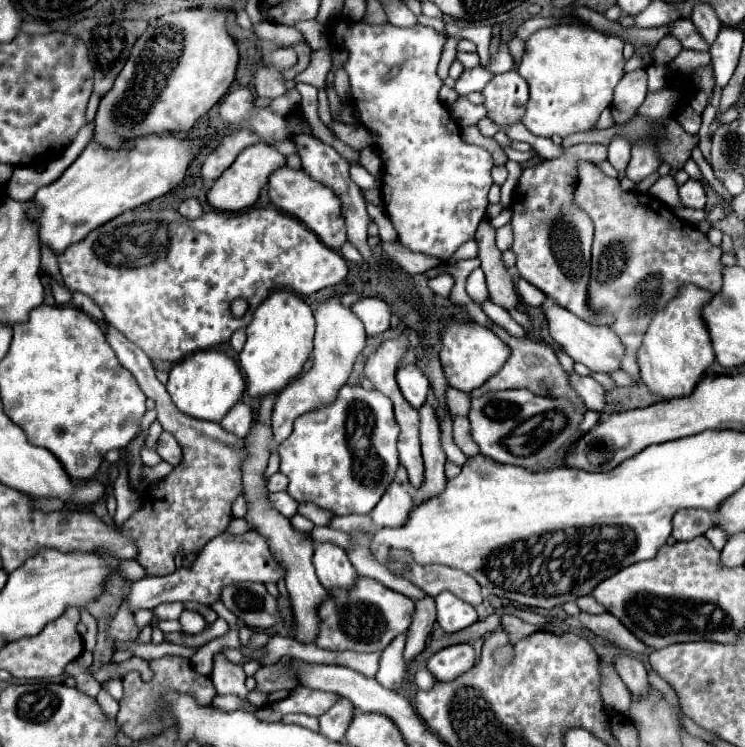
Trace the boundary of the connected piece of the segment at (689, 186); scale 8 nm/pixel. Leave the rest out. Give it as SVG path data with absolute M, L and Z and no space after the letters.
M689 179L687 183L683 183L683 185L679 187L679 197L681 197L681 201L683 201L685 207L705 209L705 203L707 203L705 187L703 187L701 181L697 181L697 179Z

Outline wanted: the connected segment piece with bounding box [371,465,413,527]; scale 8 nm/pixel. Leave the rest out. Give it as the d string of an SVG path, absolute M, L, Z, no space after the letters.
M399 465L397 475L381 501L371 511L371 519L379 527L395 527L403 525L407 521L409 511L413 509L413 497L411 497L411 483L407 477L407 471L403 465Z

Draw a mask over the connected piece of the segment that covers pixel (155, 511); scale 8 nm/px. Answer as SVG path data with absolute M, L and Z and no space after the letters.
M105 325L105 337L115 351L119 363L133 373L141 391L157 403L157 421L165 431L173 433L183 449L183 461L163 479L163 483L151 491L151 511L143 511L143 505L129 521L121 525L123 533L129 535L137 547L137 561L147 569L149 575L169 575L175 571L175 553L199 553L207 541L225 531L231 515L231 503L241 495L241 459L245 457L245 441L223 433L219 423L201 421L183 415L171 401L165 385L155 377L151 359L113 325Z

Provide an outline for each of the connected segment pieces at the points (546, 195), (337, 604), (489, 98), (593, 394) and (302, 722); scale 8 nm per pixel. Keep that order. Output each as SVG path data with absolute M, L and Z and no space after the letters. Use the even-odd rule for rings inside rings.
M579 143L573 145L569 149L565 149L565 155L559 159L551 159L551 161L543 161L537 167L527 167L523 171L523 177L519 181L519 187L515 189L513 195L513 233L515 233L515 255L517 255L517 271L519 275L529 281L531 285L535 285L537 289L541 289L549 299L553 299L557 305L565 307L567 311L575 313L577 317L581 317L583 321L589 321L591 325L613 325L615 317L611 313L595 313L589 307L589 269L591 269L591 241L593 241L593 225L591 219L581 213L575 205L573 205L573 191L575 191L575 183L577 183L577 169L575 169L575 161L577 159L585 159L591 163L603 161L607 157L607 147L599 145L599 143ZM553 205L559 205L561 215L557 217L557 223L553 225L553 219L549 217L549 211Z
M359 577L355 583L355 589L345 591L337 589L329 593L329 599L319 607L321 615L321 629L315 645L323 649L335 649L335 651L383 651L397 635L405 633L413 621L415 613L415 601L391 591L389 587L381 585L375 579Z
M515 71L495 75L489 85L483 89L487 117L497 125L517 123L523 115L523 105L529 97L527 81Z
M577 373L569 375L569 381L573 385L573 389L583 397L583 401L587 403L587 409L601 413L607 405L607 397L605 397L605 389L603 385L599 385L593 377L581 377Z
M285 715L281 719L283 723L295 723L299 727L305 727L305 729L311 729L311 731L317 731L319 729L319 723L315 717L309 717L309 715Z

